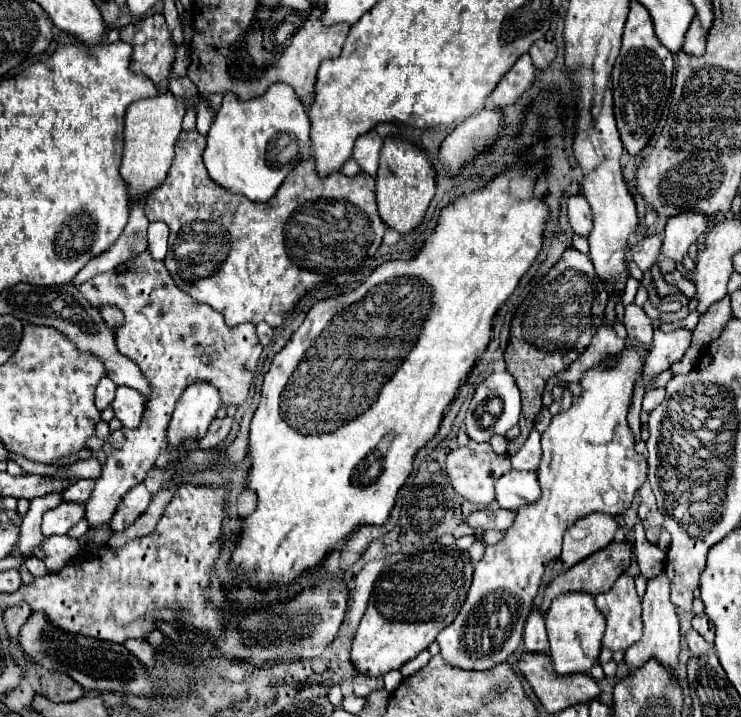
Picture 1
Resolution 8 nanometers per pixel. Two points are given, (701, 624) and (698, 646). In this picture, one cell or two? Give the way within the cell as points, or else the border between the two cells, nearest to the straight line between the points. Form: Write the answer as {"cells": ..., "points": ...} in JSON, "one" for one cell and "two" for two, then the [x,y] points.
{"cells":"two","points":[[693,630],[697,631],[697,633],[699,633],[699,635],[701,635],[701,637],[705,639],[705,641],[708,641],[709,643],[713,644]]}

